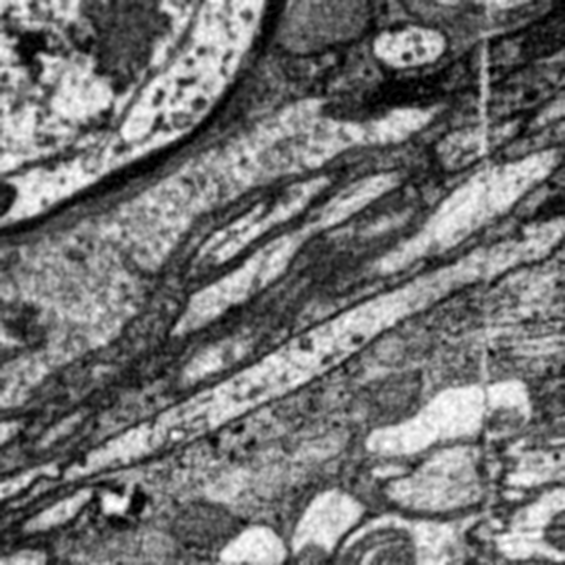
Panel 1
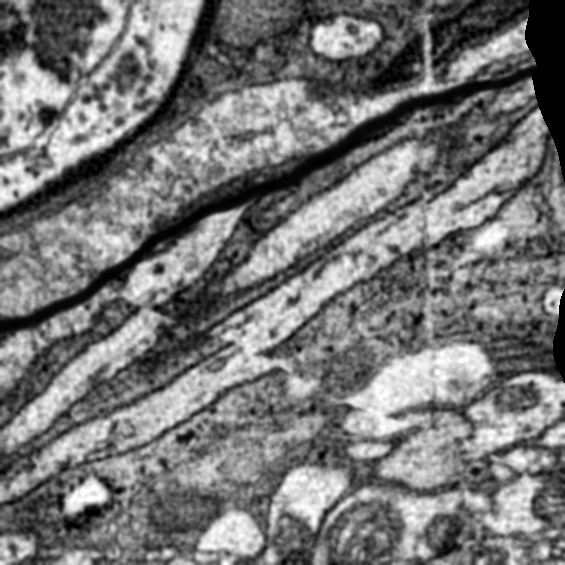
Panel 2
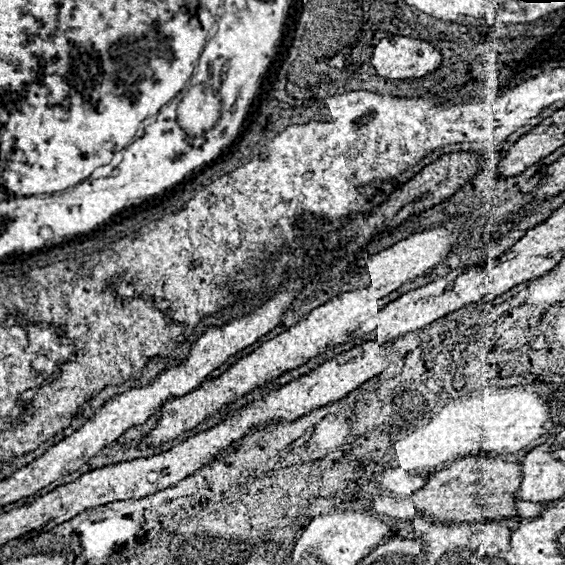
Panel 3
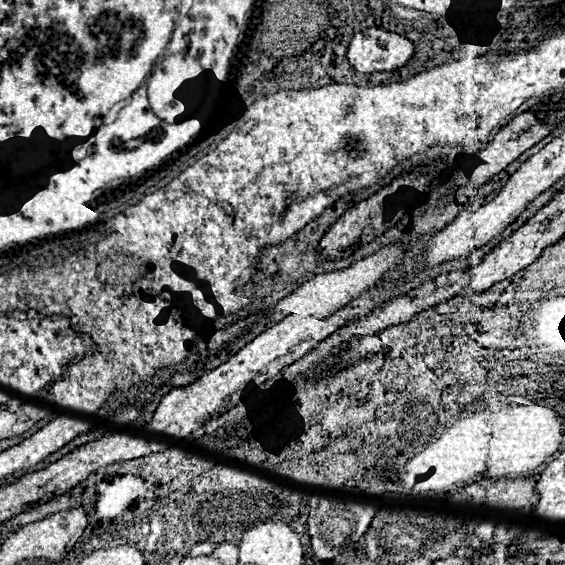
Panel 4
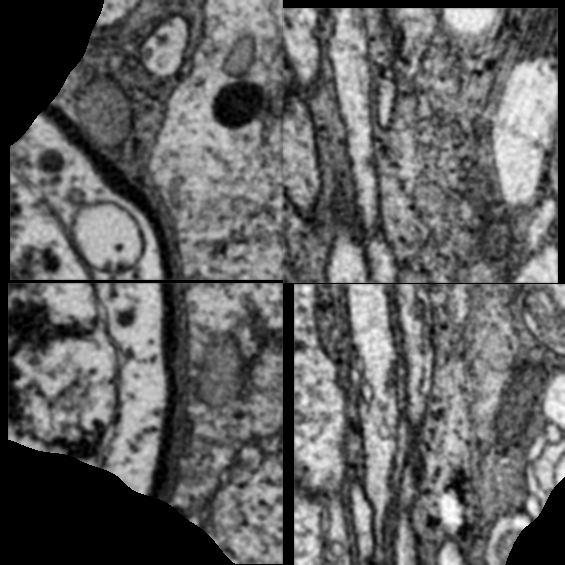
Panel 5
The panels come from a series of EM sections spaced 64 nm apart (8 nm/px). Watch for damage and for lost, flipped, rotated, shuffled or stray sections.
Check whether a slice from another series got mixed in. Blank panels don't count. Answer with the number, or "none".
none

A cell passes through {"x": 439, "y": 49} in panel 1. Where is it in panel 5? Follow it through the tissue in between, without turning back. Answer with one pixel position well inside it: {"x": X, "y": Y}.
{"x": 163, "y": 53}

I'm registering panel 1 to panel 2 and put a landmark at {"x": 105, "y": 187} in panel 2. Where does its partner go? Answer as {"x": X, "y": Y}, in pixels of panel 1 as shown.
{"x": 158, "y": 190}

